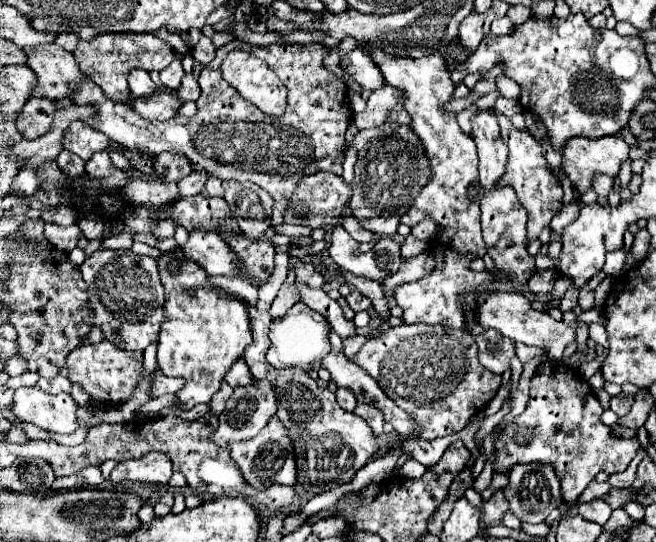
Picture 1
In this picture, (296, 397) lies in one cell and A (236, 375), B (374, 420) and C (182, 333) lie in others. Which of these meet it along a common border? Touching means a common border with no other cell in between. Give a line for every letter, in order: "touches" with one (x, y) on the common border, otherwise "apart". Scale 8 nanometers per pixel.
A: touches (247, 366)
B: touches (365, 421)
C: touches (249, 327)

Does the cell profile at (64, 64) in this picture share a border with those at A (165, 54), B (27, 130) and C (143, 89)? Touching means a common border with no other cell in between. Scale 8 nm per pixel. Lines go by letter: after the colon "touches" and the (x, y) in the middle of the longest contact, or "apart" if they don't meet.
A: touches (78, 66)
B: touches (44, 97)
C: apart

